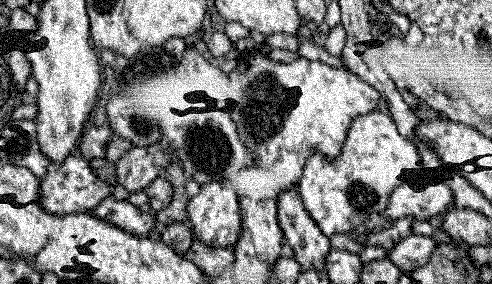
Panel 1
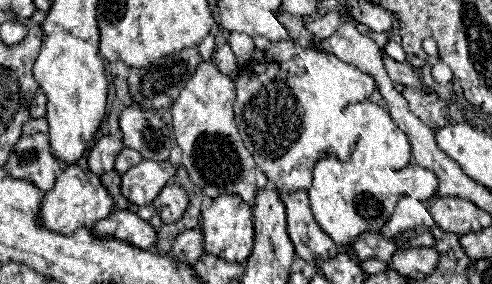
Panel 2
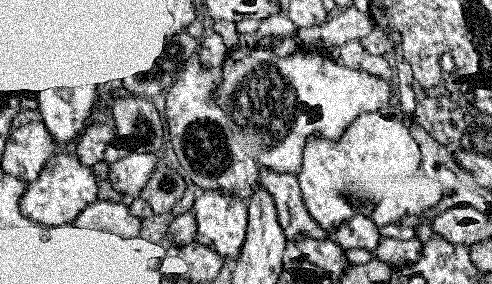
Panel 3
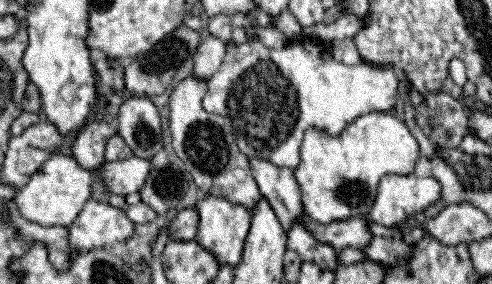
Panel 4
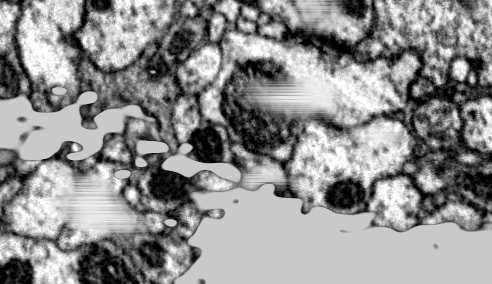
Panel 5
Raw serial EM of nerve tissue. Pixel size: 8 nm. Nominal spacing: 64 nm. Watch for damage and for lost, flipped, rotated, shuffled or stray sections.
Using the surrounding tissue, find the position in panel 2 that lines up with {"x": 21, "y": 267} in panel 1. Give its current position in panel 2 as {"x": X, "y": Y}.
{"x": 31, "y": 278}

